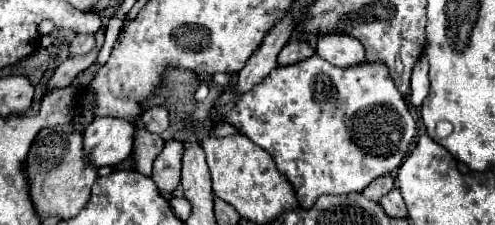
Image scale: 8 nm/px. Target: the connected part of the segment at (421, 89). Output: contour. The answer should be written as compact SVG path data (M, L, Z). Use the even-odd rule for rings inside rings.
M422 55L418 61L416 61L416 65L414 65L414 71L412 71L412 91L410 91L410 103L414 105L414 107L420 107L422 105L422 101L424 101L424 97L428 95L428 85L430 85L430 81L428 81L428 59L426 59L426 55Z

